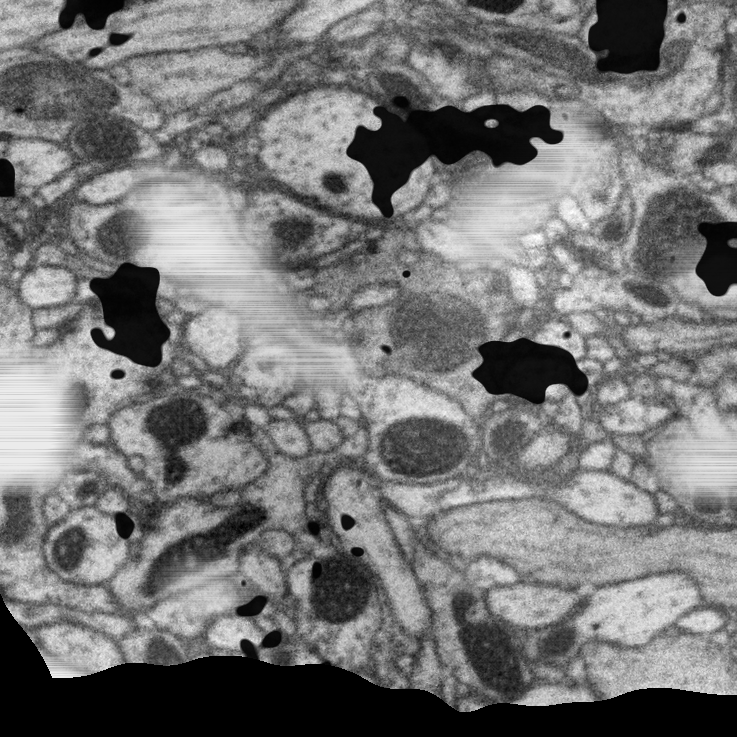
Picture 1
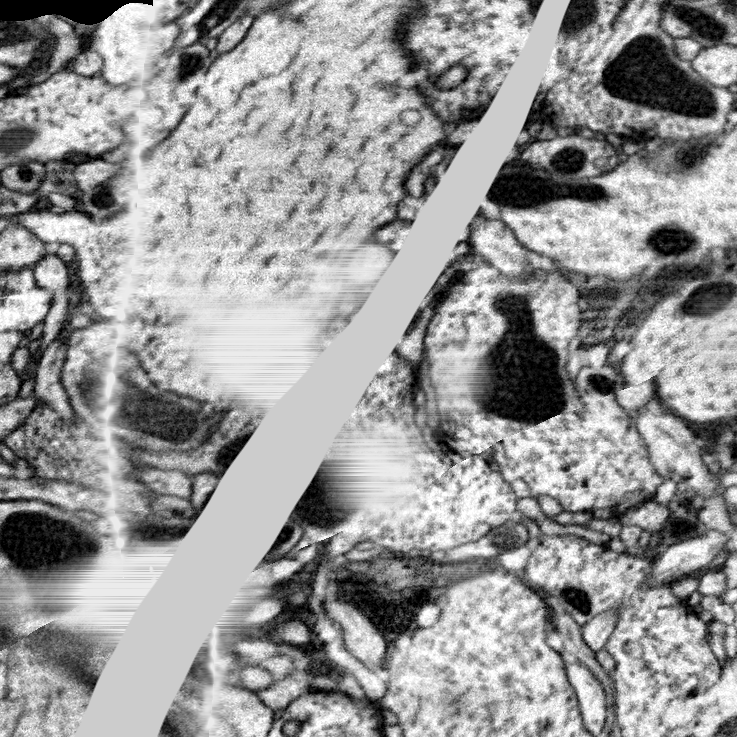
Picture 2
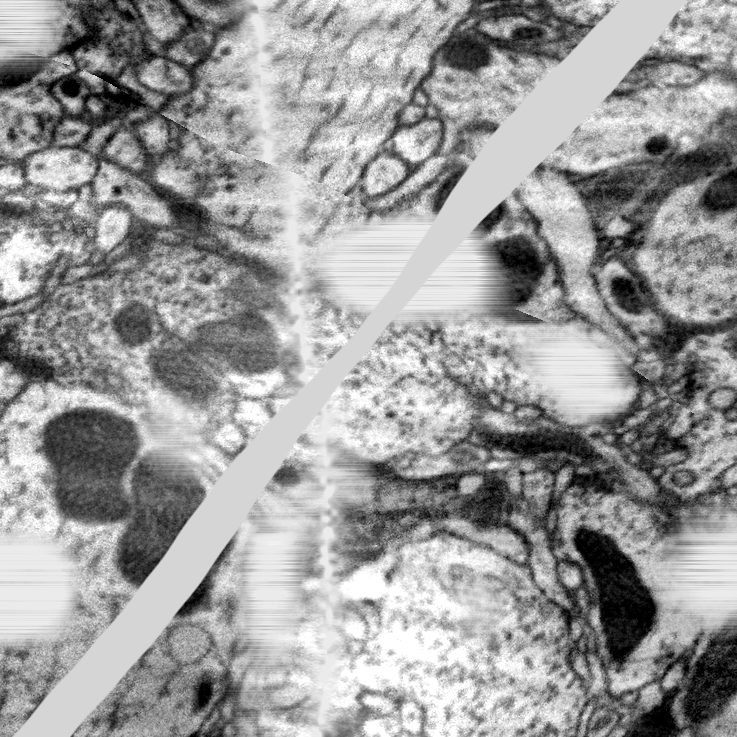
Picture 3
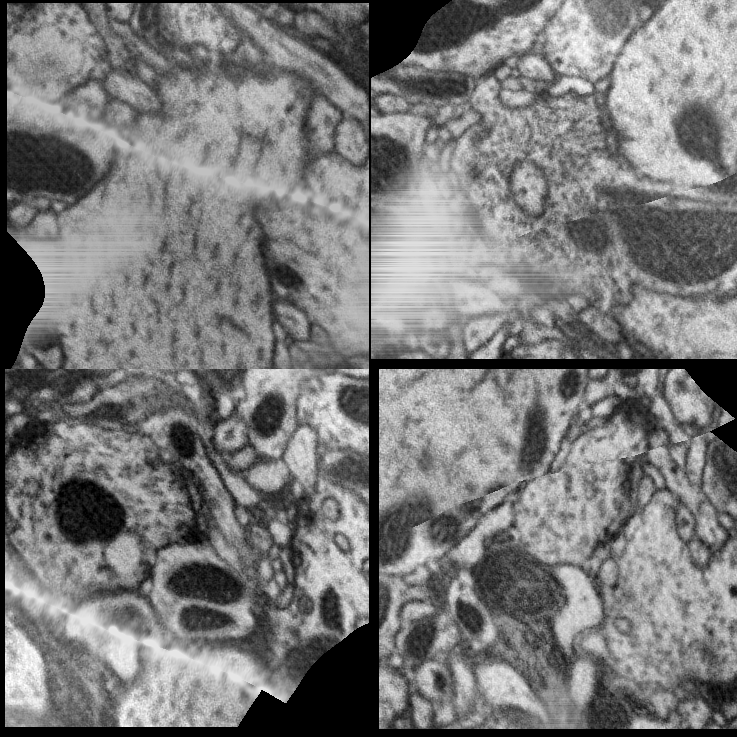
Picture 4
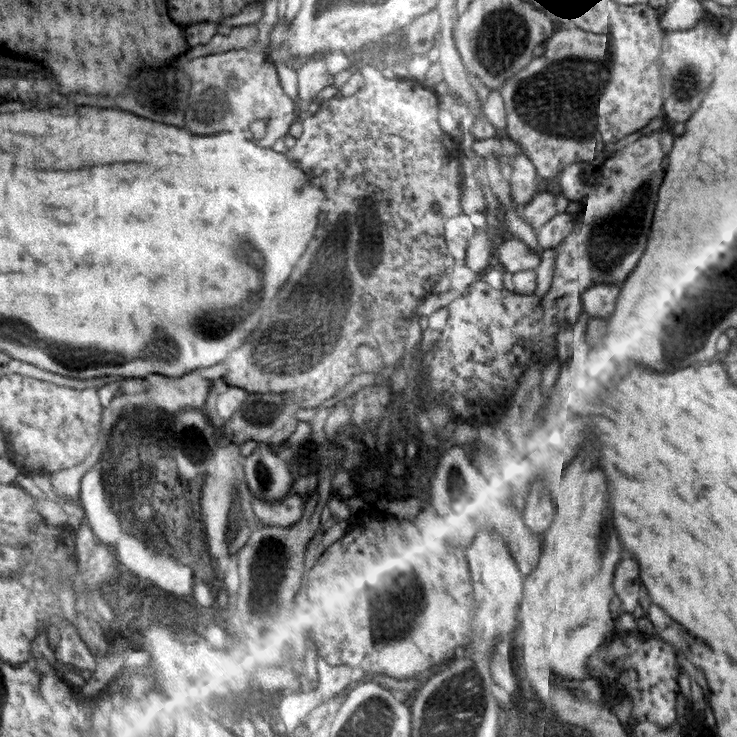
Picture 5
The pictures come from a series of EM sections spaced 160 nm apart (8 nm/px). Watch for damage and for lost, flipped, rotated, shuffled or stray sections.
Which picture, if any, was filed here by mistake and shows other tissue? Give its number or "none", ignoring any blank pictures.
1

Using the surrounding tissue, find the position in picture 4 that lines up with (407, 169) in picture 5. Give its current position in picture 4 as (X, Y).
(519, 192)

